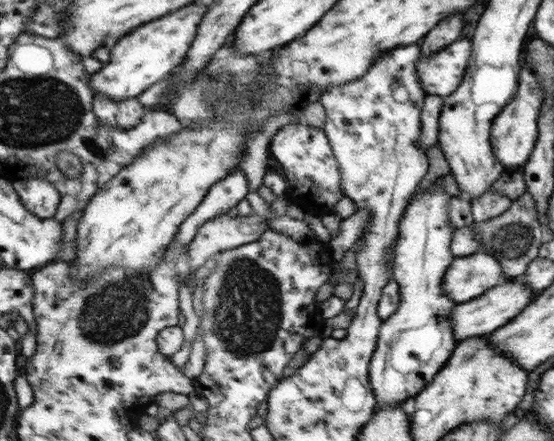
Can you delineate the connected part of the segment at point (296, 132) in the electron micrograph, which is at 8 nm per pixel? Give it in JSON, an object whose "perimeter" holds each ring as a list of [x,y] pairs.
{"perimeter":[[[301,123],[284,127],[273,141],[272,155],[284,169],[289,184],[286,195],[293,204],[306,207],[310,213],[320,218],[325,217],[328,212],[333,212],[336,203],[344,196],[341,187],[343,173],[325,128]]]}

